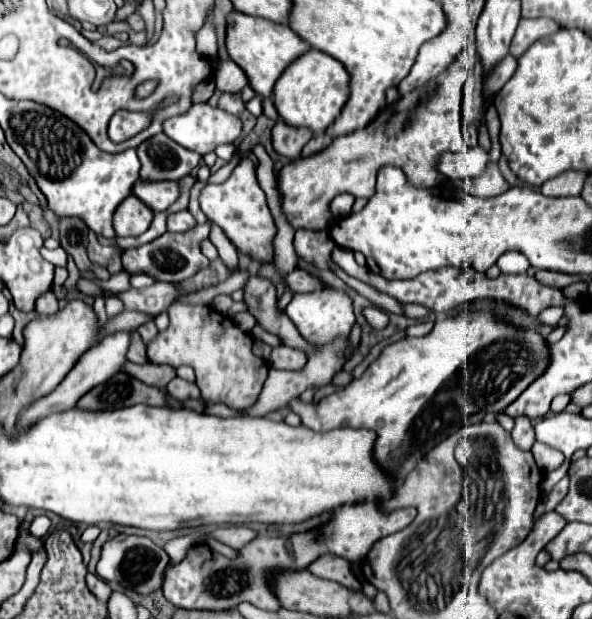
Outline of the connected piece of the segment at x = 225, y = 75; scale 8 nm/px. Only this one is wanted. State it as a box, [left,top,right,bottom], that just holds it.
[214,60,248,94]

